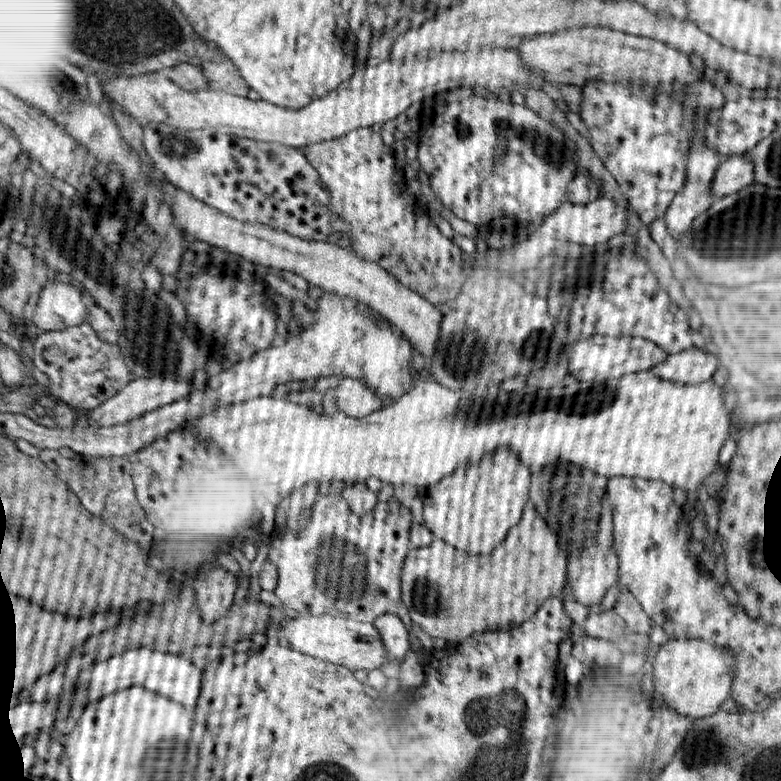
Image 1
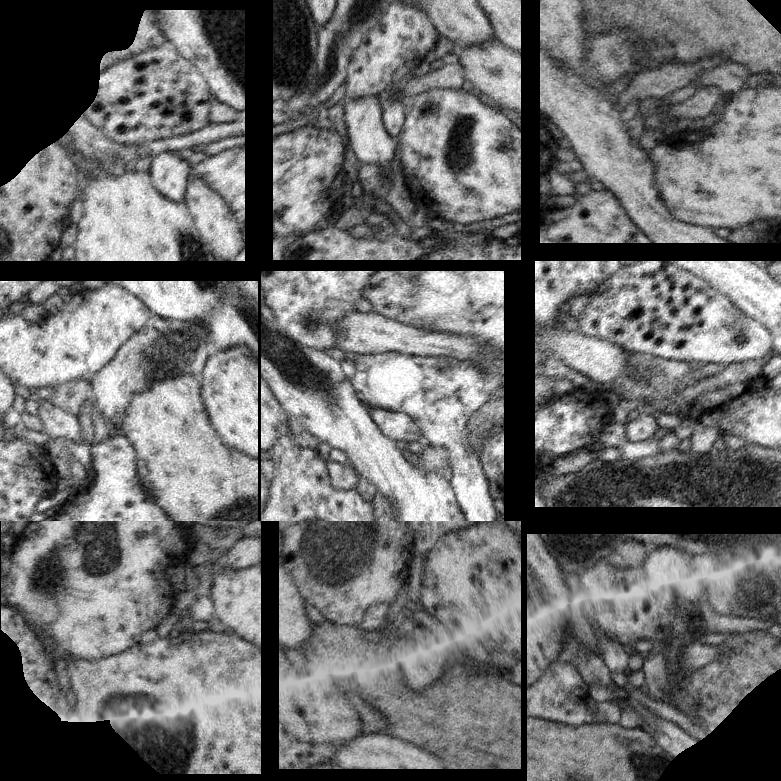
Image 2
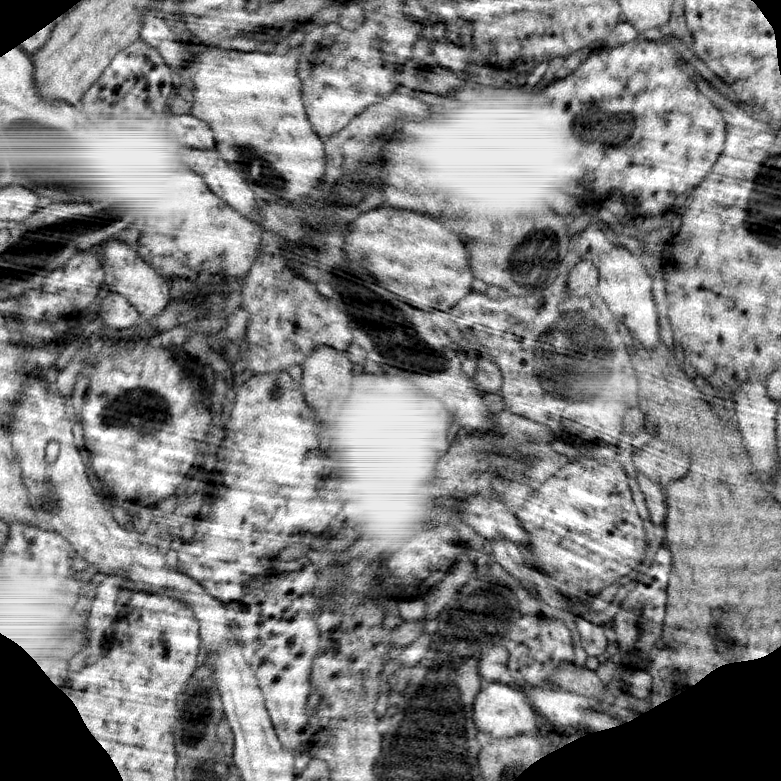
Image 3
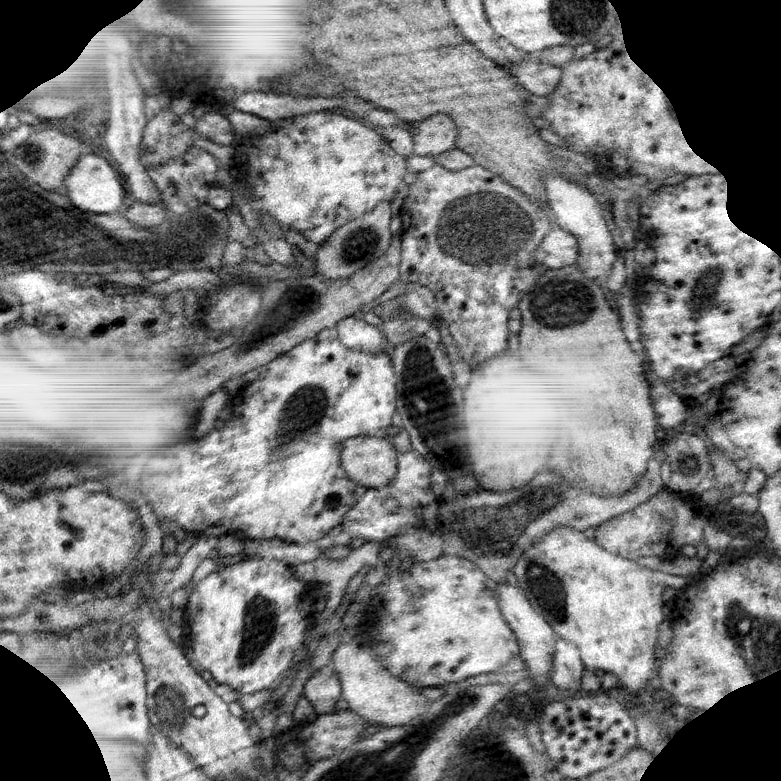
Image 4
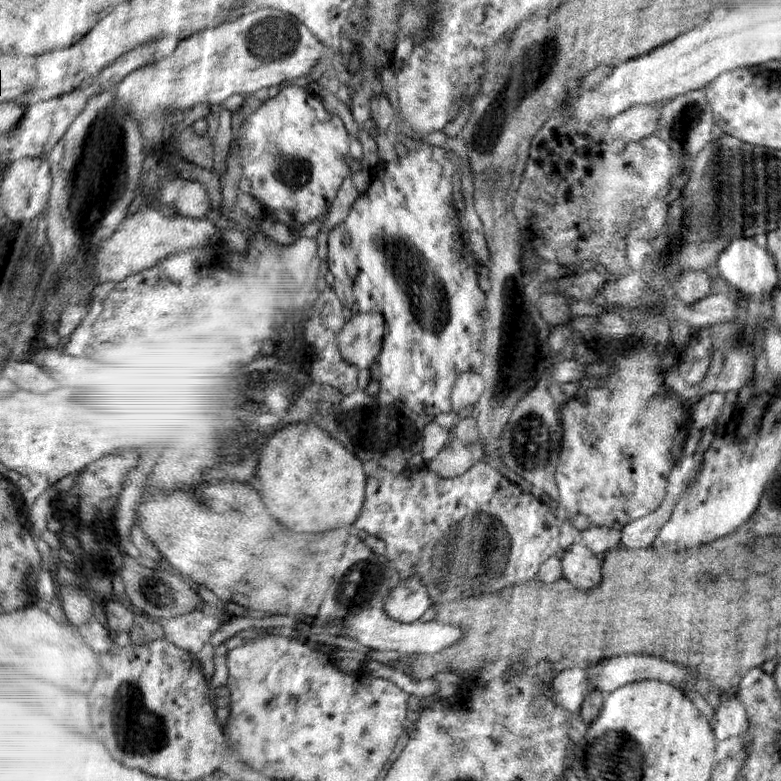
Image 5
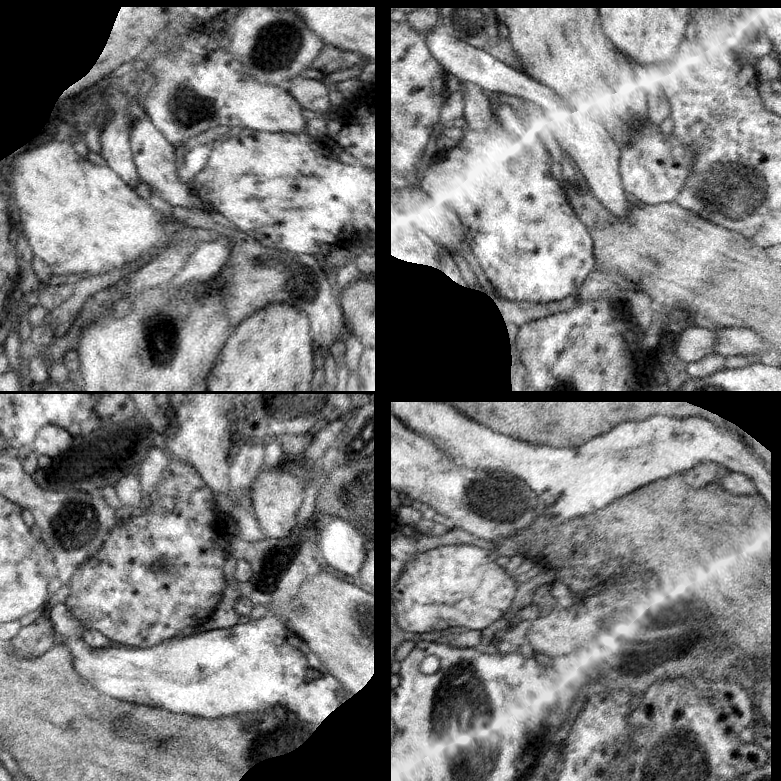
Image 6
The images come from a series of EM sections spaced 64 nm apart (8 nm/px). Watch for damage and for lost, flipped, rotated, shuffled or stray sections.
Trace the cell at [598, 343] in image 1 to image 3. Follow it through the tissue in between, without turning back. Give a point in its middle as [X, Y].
[226, 183]

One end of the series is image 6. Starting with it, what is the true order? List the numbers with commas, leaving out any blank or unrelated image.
6, 5, 4, 3, 2, 1

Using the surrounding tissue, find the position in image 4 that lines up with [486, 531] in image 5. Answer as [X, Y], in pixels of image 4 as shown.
[453, 225]

